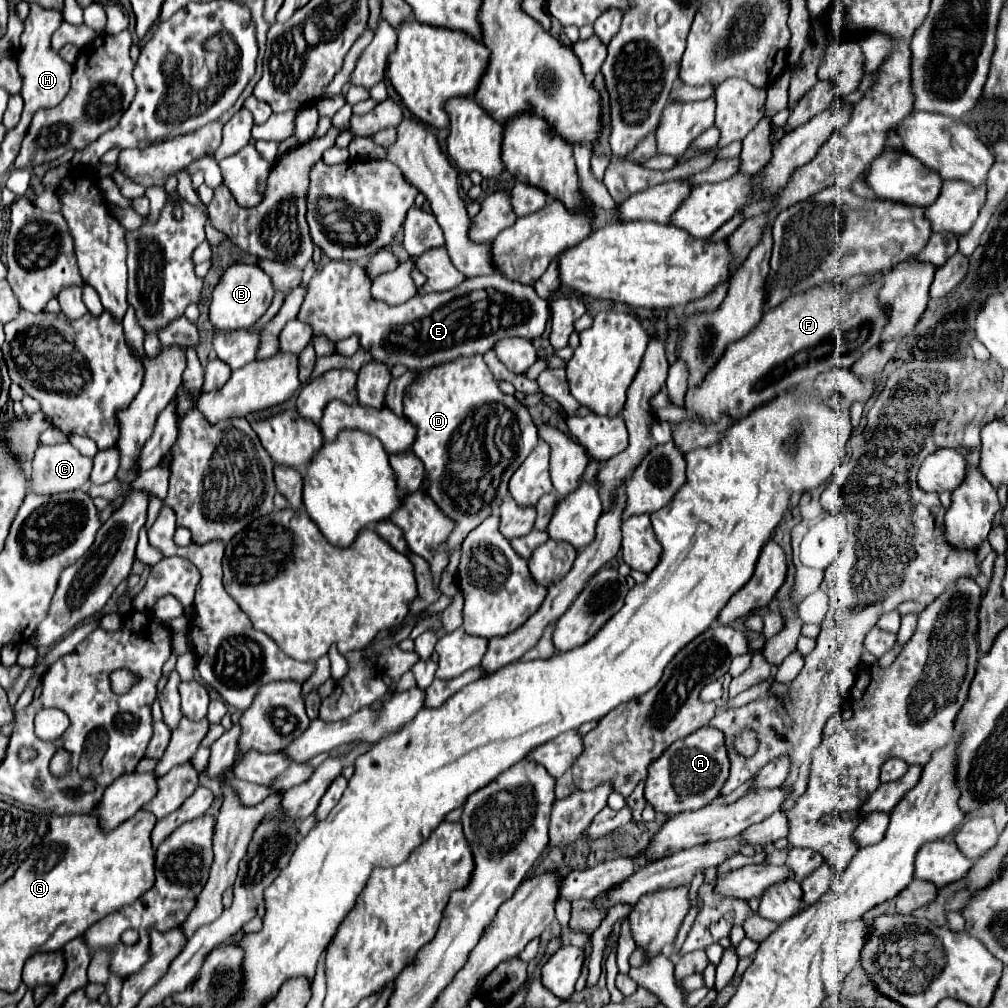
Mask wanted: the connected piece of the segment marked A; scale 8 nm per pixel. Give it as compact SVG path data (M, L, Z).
M706 726L674 742L672 748L664 750L664 754L648 766L644 796L654 806L656 812L666 816L698 810L718 798L724 778L728 778L728 768L730 764L728 764L722 732Z

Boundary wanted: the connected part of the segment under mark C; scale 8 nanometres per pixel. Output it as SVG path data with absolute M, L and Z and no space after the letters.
M72 444L40 446L34 458L32 488L40 494L80 490L90 476L92 458L80 454Z

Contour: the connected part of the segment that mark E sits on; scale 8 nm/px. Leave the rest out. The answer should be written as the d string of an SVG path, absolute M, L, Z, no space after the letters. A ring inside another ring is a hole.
M332 260L312 276L298 318L310 324L316 334L326 334L334 342L360 334L360 346L372 350L376 362L386 366L404 364L420 372L458 358L482 356L494 350L502 338L540 338L548 322L548 302L532 286L500 274L466 278L448 292L416 294L398 306L372 300L370 284L362 266Z

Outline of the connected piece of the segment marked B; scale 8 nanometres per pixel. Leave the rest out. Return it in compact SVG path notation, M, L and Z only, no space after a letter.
M234 264L230 266L218 286L212 292L210 302L210 322L220 330L236 330L236 328L252 328L268 310L274 296L272 280L258 264Z

